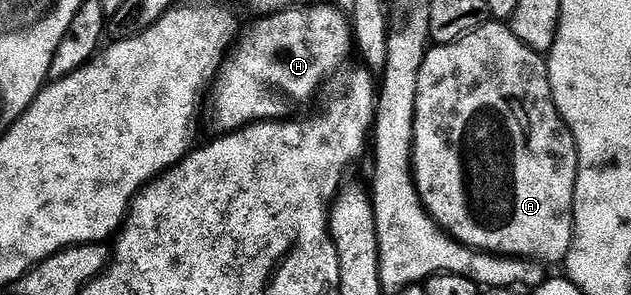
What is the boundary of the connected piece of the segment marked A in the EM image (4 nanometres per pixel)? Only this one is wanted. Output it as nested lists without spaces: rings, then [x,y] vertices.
[[[488,20],[484,26],[479,26],[463,38],[458,38],[456,42],[450,42],[444,46],[432,45],[420,65],[417,86],[427,86],[427,90],[435,90],[435,86],[455,86],[455,90],[459,90],[459,94],[455,94],[455,98],[451,98],[451,94],[447,94],[447,102],[443,102],[443,98],[439,98],[439,94],[427,94],[427,102],[423,102],[423,98],[419,96],[416,97],[415,118],[431,118],[431,114],[455,114],[455,118],[443,118],[443,122],[431,122],[431,130],[427,130],[427,126],[423,126],[423,122],[415,122],[414,170],[423,170],[423,162],[427,162],[427,158],[431,158],[431,154],[435,154],[435,166],[439,166],[439,170],[451,170],[451,174],[443,174],[443,178],[439,178],[439,182],[435,182],[435,186],[443,186],[443,190],[459,190],[459,186],[467,186],[467,182],[471,182],[471,186],[475,186],[475,194],[471,194],[471,198],[467,198],[467,206],[463,206],[463,202],[459,202],[459,198],[435,198],[435,202],[431,202],[431,198],[427,198],[423,204],[431,217],[455,241],[474,247],[478,251],[510,255],[513,258],[528,258],[544,264],[562,263],[566,259],[567,253],[571,251],[571,241],[575,235],[575,185],[579,171],[579,149],[575,143],[575,137],[571,134],[571,129],[563,123],[563,118],[555,107],[544,55],[521,44],[521,40],[517,40],[517,36],[513,36],[510,25],[499,20]]]

